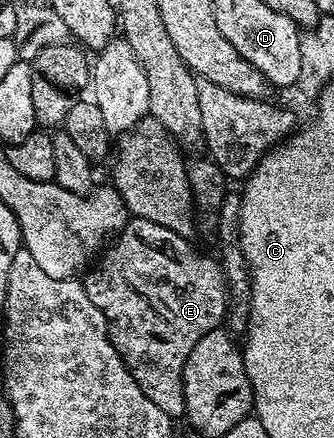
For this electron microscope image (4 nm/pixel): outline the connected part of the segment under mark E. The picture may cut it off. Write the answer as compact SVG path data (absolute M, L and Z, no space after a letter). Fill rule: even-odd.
M130 217L108 249L88 267L83 278L91 304L103 312L105 324L109 327L109 338L139 388L143 388L143 396L174 420L180 419L185 412L183 364L187 362L187 356L191 356L191 348L195 348L207 332L218 329L224 323L229 304L229 290L225 286L220 261L200 254L189 241L186 235L163 228L163 224Z

